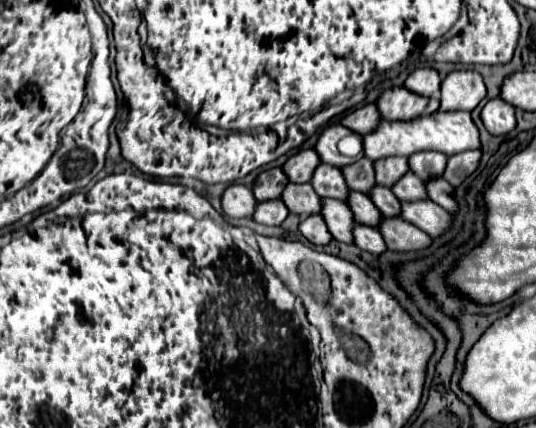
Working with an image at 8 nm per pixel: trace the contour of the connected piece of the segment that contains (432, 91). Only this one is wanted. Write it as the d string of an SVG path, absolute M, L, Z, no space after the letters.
M416 69L404 81L404 89L424 95L424 97L438 97L440 95L440 77L434 69Z

